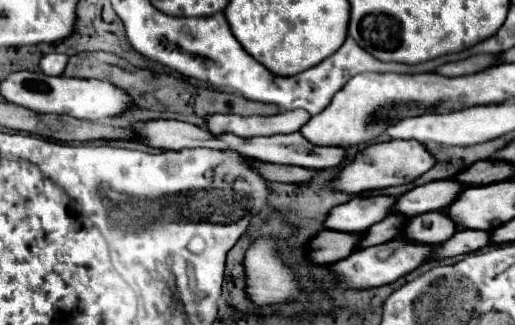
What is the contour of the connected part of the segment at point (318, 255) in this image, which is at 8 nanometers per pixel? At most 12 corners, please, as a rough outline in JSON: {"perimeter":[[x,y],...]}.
{"perimeter":[[324,229],[314,241],[314,263],[336,263],[360,247],[360,233]]}

